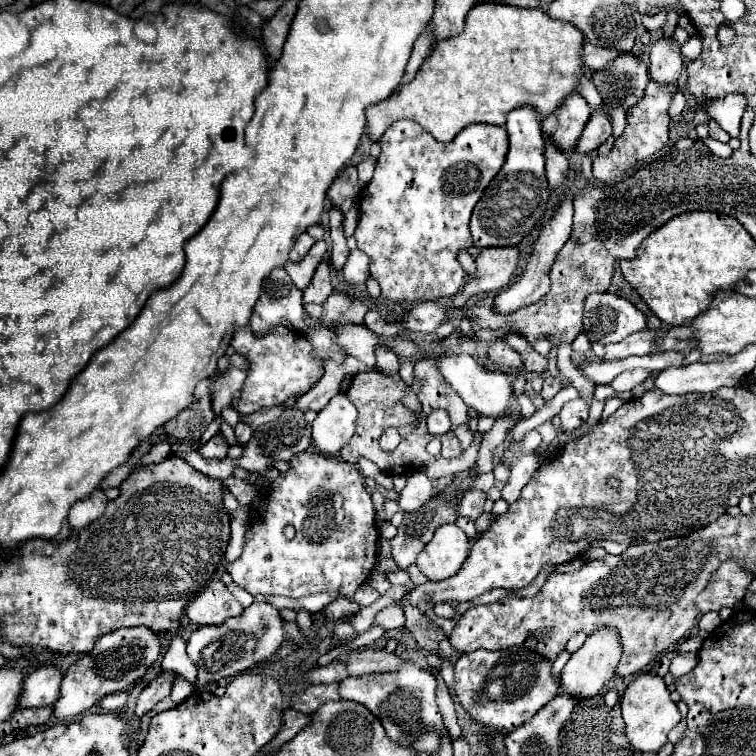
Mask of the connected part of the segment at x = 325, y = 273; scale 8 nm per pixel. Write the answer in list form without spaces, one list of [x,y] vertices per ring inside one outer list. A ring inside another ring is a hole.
[[[321,262],[317,266],[317,272],[311,280],[311,284],[303,290],[303,304],[309,304],[309,302],[315,302],[315,304],[323,304],[329,294],[331,294],[331,278],[329,278],[329,262]]]

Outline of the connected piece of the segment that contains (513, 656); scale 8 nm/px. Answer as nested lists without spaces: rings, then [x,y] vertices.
[[[503,648],[497,652],[475,650],[463,654],[455,664],[455,692],[473,720],[491,728],[513,730],[531,720],[549,700],[559,696],[561,682],[551,676],[551,666],[551,660],[527,648]]]

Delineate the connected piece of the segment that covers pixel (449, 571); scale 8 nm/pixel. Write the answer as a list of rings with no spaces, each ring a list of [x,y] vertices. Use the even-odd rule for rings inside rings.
[[[443,524],[417,556],[417,568],[429,580],[445,580],[461,568],[469,554],[469,538],[457,524]]]

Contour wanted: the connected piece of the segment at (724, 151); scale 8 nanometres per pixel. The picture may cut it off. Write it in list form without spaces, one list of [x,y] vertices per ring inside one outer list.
[[[705,138],[703,142],[705,142],[705,146],[707,146],[707,148],[709,148],[709,150],[711,150],[715,156],[721,156],[721,158],[729,158],[729,154],[733,152],[729,144],[717,142],[717,140],[713,140],[713,138]]]

